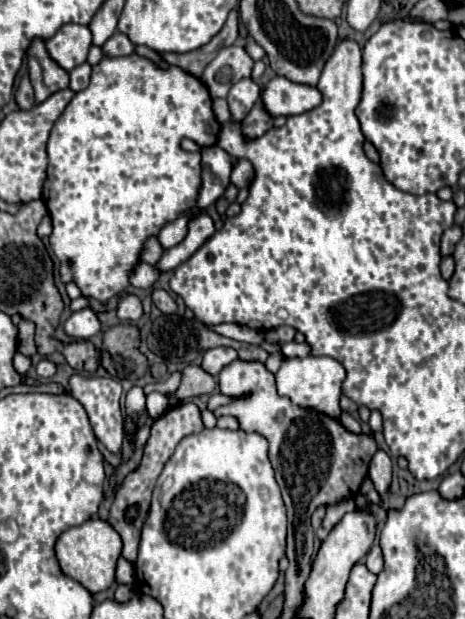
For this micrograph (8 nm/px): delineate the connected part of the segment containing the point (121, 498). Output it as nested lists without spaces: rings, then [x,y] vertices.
[[[180,402],[176,406],[170,406],[160,418],[156,418],[150,426],[150,436],[144,444],[144,452],[142,452],[142,460],[140,460],[140,466],[136,470],[132,470],[130,474],[126,474],[126,478],[122,480],[116,496],[114,496],[114,502],[112,502],[112,508],[110,508],[110,526],[120,534],[122,538],[122,556],[130,562],[136,560],[138,556],[138,542],[140,542],[140,530],[142,530],[142,524],[144,524],[144,518],[148,514],[148,508],[150,508],[150,496],[152,496],[152,490],[156,486],[156,480],[164,468],[164,464],[168,462],[168,458],[174,454],[174,448],[176,444],[190,436],[190,434],[196,434],[204,428],[202,424],[202,418],[200,418],[200,410],[194,402]]]

